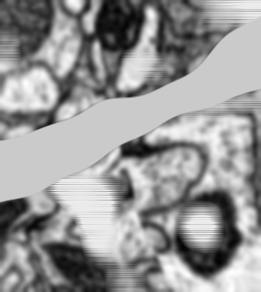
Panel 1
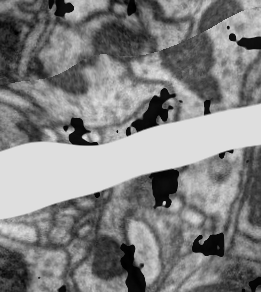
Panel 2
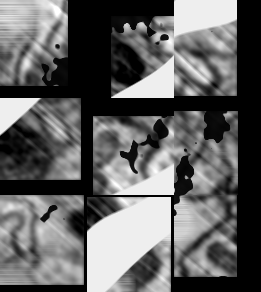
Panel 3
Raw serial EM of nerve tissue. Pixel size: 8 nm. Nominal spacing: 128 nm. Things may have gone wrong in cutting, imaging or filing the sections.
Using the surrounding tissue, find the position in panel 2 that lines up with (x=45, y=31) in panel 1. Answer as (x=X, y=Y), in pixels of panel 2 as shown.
(x=25, y=267)

